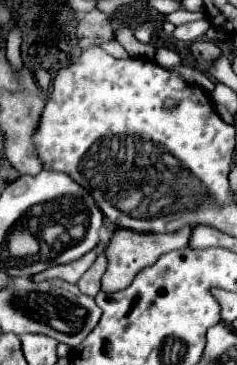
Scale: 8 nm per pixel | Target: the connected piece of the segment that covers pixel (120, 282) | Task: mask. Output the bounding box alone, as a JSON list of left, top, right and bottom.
[101,226,191,292]

